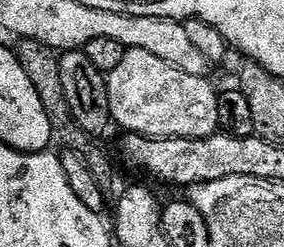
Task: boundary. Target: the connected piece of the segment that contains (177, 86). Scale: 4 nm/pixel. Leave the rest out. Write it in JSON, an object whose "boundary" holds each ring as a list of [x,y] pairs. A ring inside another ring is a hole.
{"boundary":[[[128,49],[119,65],[111,69],[105,80],[112,122],[118,123],[124,130],[123,132],[143,135],[146,139],[205,139],[209,135],[218,134],[218,92],[213,91],[208,81],[208,78],[181,72],[145,49]]]}

